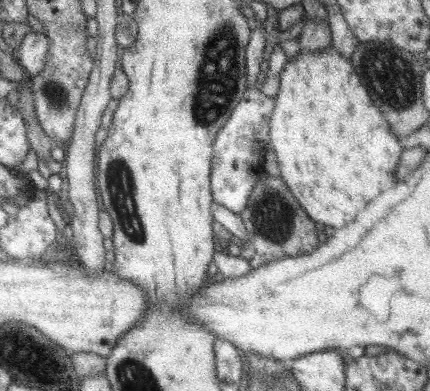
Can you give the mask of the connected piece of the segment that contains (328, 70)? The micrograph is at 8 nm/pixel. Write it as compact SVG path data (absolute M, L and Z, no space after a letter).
M329 46L319 51L301 51L287 59L279 74L279 88L268 126L268 146L276 156L280 177L291 195L313 222L335 229L351 222L365 204L383 190L397 184L395 169L402 141L390 129L386 118L373 104L351 61Z

